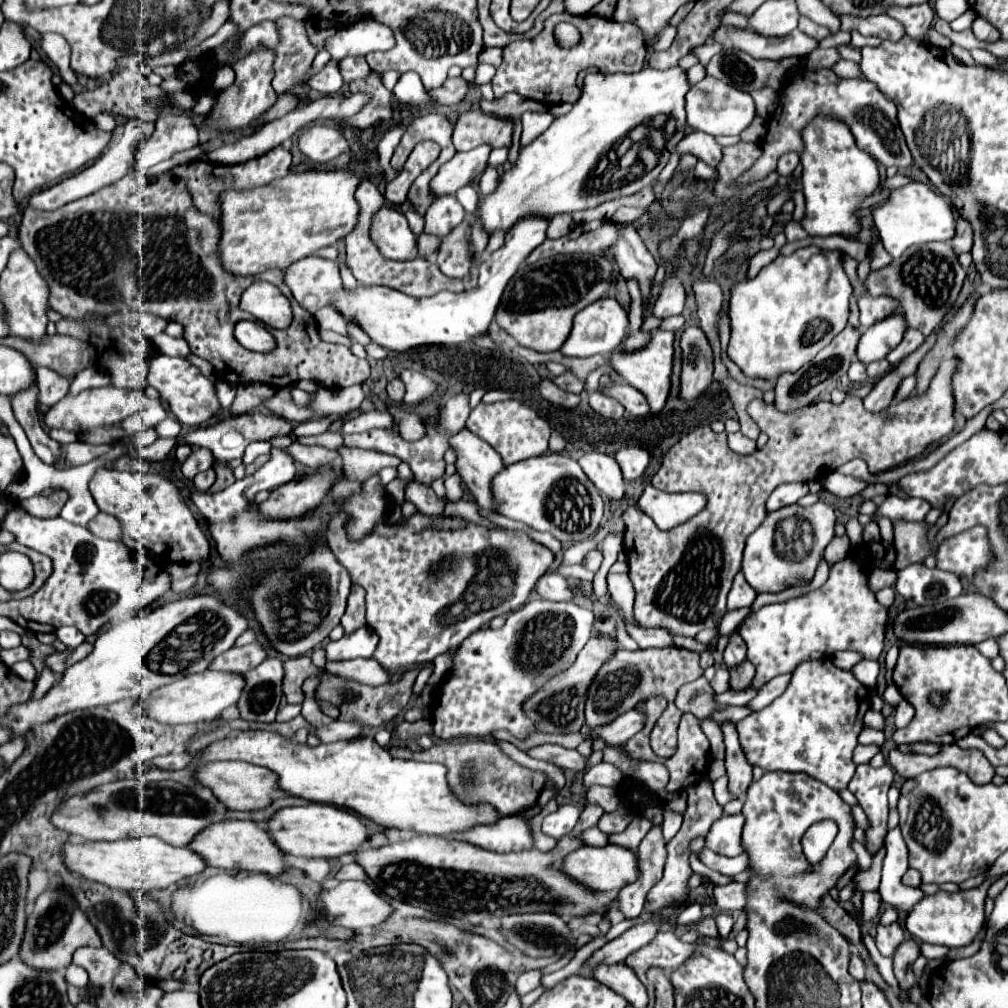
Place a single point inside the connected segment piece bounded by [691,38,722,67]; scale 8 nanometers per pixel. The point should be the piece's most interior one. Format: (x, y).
(705, 52)

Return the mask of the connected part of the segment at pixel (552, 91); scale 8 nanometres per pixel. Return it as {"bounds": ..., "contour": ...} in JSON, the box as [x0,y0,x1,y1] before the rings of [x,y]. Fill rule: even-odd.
{"bounds":[491,15,645,105],"contour":[[[553,15],[545,21],[545,29],[535,39],[519,39],[503,49],[503,63],[499,65],[491,85],[495,99],[505,93],[519,93],[525,99],[533,99],[545,105],[575,103],[581,93],[575,85],[577,73],[587,67],[597,67],[601,73],[637,73],[643,69],[645,45],[641,45],[641,31],[629,23],[613,19],[599,19],[593,15]],[[567,21],[581,33],[581,41],[573,47],[561,47],[555,41],[555,25]]]}

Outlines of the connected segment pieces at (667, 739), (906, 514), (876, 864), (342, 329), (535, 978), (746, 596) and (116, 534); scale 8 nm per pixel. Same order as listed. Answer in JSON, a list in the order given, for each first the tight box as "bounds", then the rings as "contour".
[{"bounds":[649,705,681,757],"contour":[[[669,705],[665,709],[665,713],[661,715],[659,723],[655,725],[655,731],[651,731],[649,739],[651,739],[651,749],[657,755],[669,757],[675,753],[677,747],[677,727],[679,727],[679,719],[681,719],[681,711],[675,705]]]},{"bounds":[873,495,931,523],"contour":[[[889,495],[875,511],[873,519],[887,517],[891,523],[895,521],[923,521],[929,513],[931,505],[925,499],[901,499],[895,495]]]},{"bounds":[853,849,885,913],"contour":[[[885,849],[877,851],[877,853],[875,853],[875,857],[873,857],[873,865],[871,865],[871,869],[869,869],[869,871],[865,871],[865,873],[857,873],[857,875],[855,875],[857,893],[855,893],[855,897],[853,897],[853,905],[855,905],[857,913],[861,911],[861,897],[863,897],[863,893],[879,889],[879,881],[881,881],[881,863],[883,863],[883,857],[885,857]]]},{"bounds":[315,309,349,337],"contour":[[[321,309],[321,311],[317,311],[315,313],[315,321],[317,321],[319,329],[329,329],[329,331],[335,331],[339,335],[349,337],[349,333],[347,333],[347,321],[335,309]]]},{"bounds":[517,969,543,995],"contour":[[[533,969],[533,971],[525,971],[519,979],[517,979],[517,993],[521,995],[527,995],[529,991],[533,991],[537,985],[541,985],[541,977],[543,977],[543,971],[541,969]]]},{"bounds":[727,573,757,609],"contour":[[[737,573],[735,579],[733,579],[733,587],[729,591],[729,597],[727,597],[727,607],[729,609],[749,607],[749,605],[753,605],[755,597],[757,597],[755,589],[745,581],[743,573]]]},{"bounds":[87,513,123,541],"contour":[[[97,513],[97,515],[89,521],[87,529],[89,529],[91,533],[95,533],[97,537],[101,537],[101,539],[115,539],[115,541],[119,541],[119,539],[123,537],[121,523],[119,523],[113,515],[109,515],[109,513]]]}]

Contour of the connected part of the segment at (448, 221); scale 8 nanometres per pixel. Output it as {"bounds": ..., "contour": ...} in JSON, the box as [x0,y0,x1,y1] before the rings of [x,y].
{"bounds":[425,195,465,237],"contour":[[[441,195],[429,205],[425,213],[425,231],[437,237],[445,237],[463,221],[463,217],[465,209],[455,195]]]}

